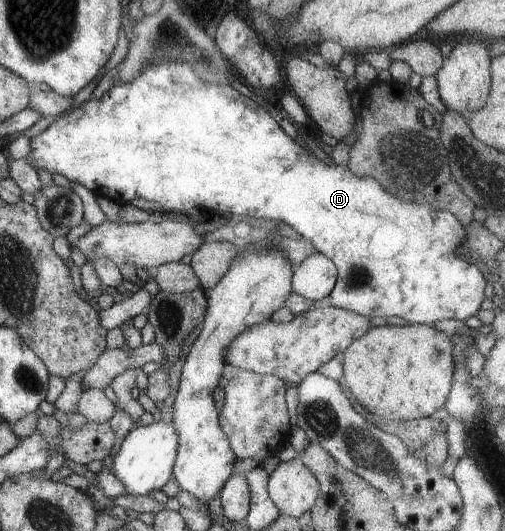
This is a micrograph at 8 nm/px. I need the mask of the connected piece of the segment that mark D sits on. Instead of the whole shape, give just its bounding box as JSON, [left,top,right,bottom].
[26,60,486,326]

